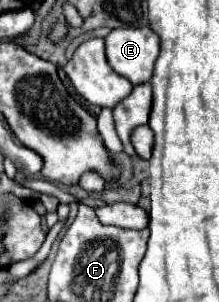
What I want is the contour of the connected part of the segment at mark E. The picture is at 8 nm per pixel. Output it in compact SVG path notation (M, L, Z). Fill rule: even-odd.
M149 26L111 30L105 38L105 46L111 68L131 80L131 84L151 80L159 56L159 36Z

